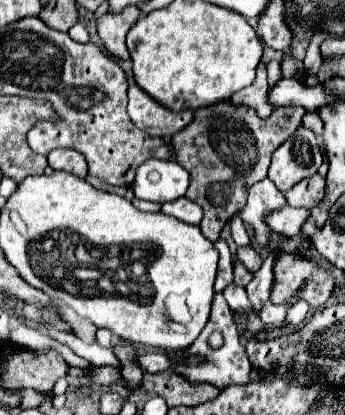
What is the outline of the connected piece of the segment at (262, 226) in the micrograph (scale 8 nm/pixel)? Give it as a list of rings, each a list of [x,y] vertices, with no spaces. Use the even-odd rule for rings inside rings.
[[[262,179],[250,187],[248,203],[240,211],[240,217],[244,223],[250,223],[254,227],[260,245],[268,245],[270,237],[270,229],[266,223],[262,223],[262,215],[266,215],[266,211],[274,211],[274,207],[282,207],[282,203],[286,203],[286,199],[270,179]]]

